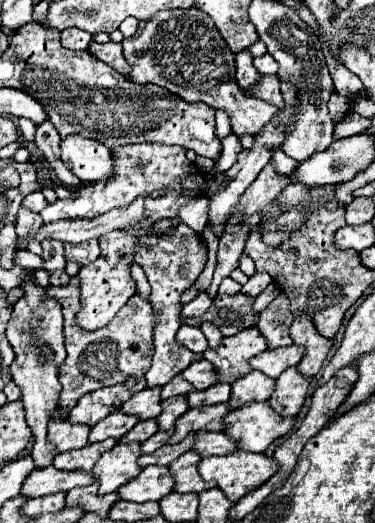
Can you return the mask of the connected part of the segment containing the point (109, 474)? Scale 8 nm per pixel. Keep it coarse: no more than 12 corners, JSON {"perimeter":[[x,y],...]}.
{"perimeter":[[140,442],[116,444],[92,468],[100,494],[140,474]]}

